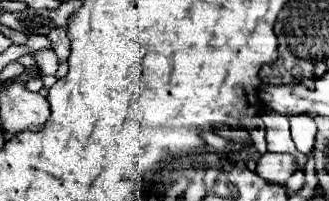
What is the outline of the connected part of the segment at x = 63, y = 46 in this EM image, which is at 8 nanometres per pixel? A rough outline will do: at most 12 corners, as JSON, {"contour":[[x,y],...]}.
{"contour":[[53,29],[47,39],[59,57],[57,79],[69,71],[69,37],[65,29]]}

